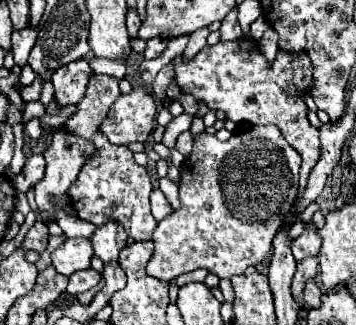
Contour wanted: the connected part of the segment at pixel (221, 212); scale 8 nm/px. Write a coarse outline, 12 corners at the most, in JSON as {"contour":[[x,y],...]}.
{"contour":[[274,124],[196,134],[146,272],[264,262],[300,154]]}

